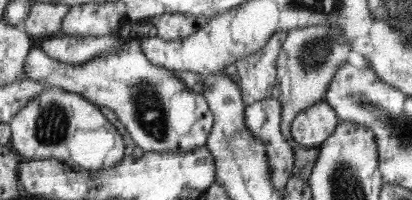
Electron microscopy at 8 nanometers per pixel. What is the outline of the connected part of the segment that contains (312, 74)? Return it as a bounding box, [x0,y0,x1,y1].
[277,25,352,182]

